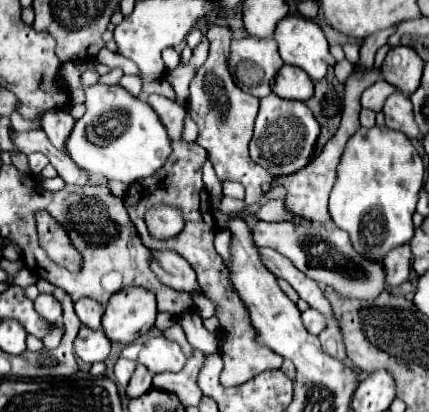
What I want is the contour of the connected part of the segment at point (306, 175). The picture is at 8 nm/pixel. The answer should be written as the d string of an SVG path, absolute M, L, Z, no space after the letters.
M354 70L354 74L348 78L346 82L346 94L344 94L344 110L342 110L342 122L340 122L340 128L338 132L326 142L324 150L302 170L294 172L294 174L288 174L288 176L282 176L282 178L276 178L272 182L274 184L284 184L288 188L288 194L286 194L286 206L292 210L292 212L298 212L298 216L306 216L306 220L310 222L330 222L330 214L328 214L328 196L332 192L332 186L334 186L334 180L336 180L336 170L338 170L338 164L340 164L340 158L342 158L342 152L344 152L344 146L346 142L358 132L360 128L360 122L358 122L358 114L360 114L360 94L372 86L376 80L378 80L378 72L376 70Z

